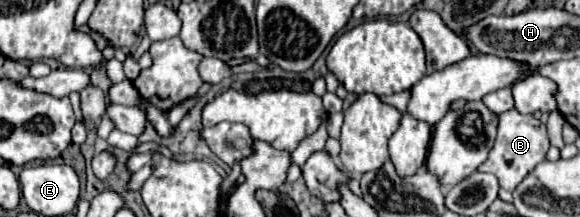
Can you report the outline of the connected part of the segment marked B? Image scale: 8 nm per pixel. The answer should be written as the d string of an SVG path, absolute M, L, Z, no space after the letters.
M515 108L509 112L499 114L499 128L497 128L497 138L495 144L489 152L489 158L479 166L481 172L491 172L497 176L499 186L505 190L515 190L521 180L543 160L547 160L547 150L549 150L549 138L545 132L545 124L541 124L537 118L531 114L521 114Z

